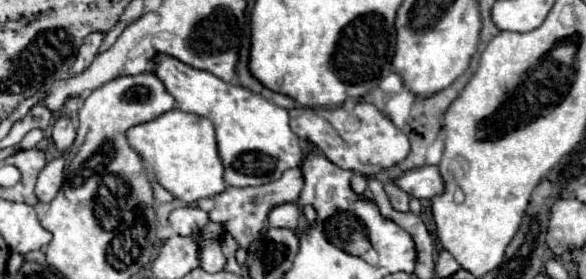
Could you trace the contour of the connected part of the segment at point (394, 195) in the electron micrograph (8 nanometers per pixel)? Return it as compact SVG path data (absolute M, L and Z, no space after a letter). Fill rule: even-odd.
M393 180L389 184L385 184L385 192L389 194L389 200L391 200L393 210L409 212L409 196L407 194L401 194L401 190L397 190L397 186L393 186Z

